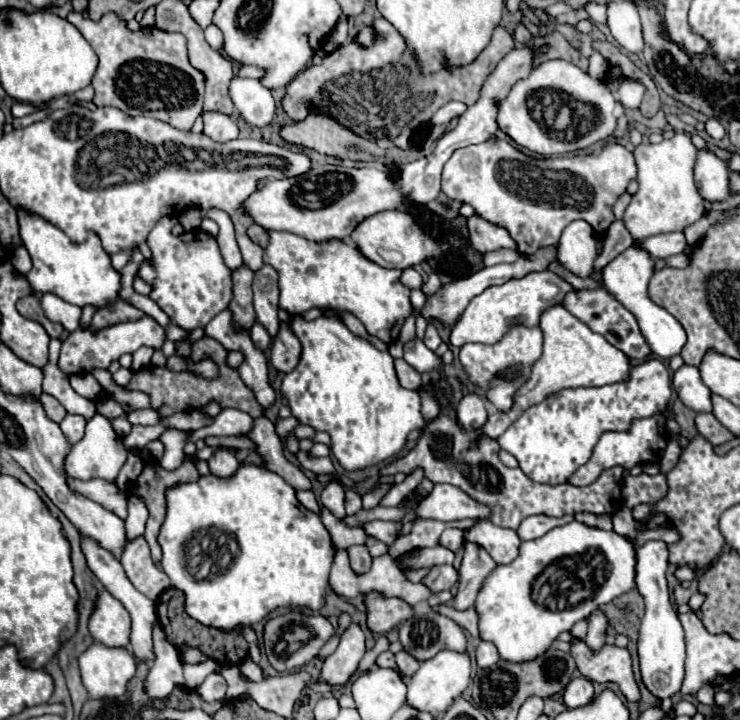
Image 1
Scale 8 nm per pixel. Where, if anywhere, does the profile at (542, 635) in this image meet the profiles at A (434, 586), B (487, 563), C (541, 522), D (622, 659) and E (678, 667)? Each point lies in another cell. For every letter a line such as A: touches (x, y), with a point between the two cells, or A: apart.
A: apart
B: touches (482, 583)
C: touches (548, 531)
D: touches (577, 622)
E: touches (634, 569)

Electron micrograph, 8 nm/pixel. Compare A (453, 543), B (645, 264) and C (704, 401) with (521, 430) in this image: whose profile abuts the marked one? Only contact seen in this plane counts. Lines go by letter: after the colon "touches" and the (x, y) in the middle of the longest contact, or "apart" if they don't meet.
A: apart
B: touches (659, 358)
C: touches (671, 381)

